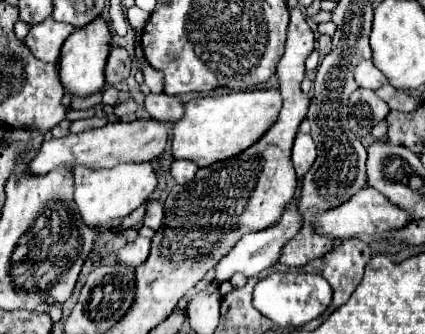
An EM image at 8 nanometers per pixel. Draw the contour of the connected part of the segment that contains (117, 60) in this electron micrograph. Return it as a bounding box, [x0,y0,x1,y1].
[106,47,132,85]

